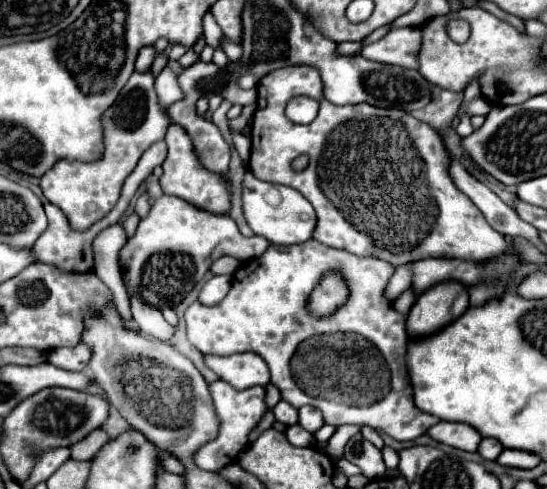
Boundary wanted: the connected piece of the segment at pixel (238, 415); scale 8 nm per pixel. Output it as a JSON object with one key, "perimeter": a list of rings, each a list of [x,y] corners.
{"perimeter":[[[218,379],[216,383],[210,385],[210,393],[214,399],[214,407],[216,407],[216,415],[220,417],[220,433],[214,441],[206,443],[198,453],[196,453],[196,463],[206,469],[206,471],[220,471],[224,465],[234,463],[240,455],[240,451],[248,445],[248,435],[250,431],[258,425],[258,421],[264,417],[264,413],[268,411],[268,405],[264,401],[266,397],[266,389],[264,387],[250,387],[250,389],[234,389],[230,387],[226,381]]]}

